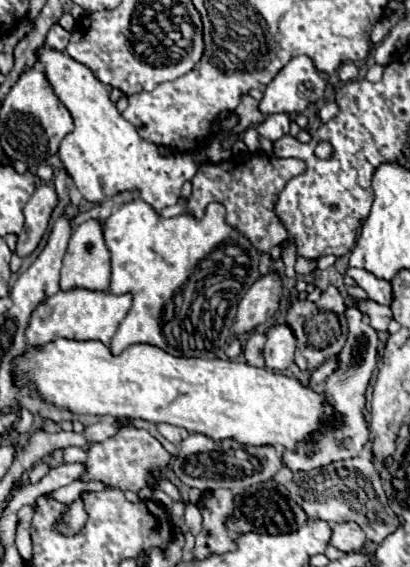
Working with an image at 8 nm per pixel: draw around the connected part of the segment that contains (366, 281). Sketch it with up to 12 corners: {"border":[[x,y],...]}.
{"border":[[349,268],[351,276],[369,298],[389,306],[393,288],[387,280],[371,276],[359,268]]}

